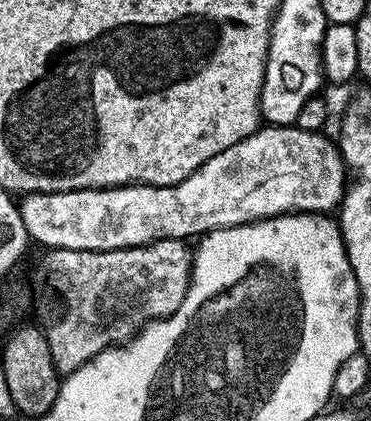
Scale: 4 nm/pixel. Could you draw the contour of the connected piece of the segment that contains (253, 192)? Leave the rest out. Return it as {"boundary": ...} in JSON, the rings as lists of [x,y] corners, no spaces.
{"boundary":[[[263,125],[252,136],[232,144],[232,148],[224,148],[212,160],[208,160],[192,176],[180,180],[174,186],[144,186],[131,184],[129,186],[109,186],[108,188],[84,188],[83,190],[69,190],[63,194],[27,194],[21,199],[20,209],[24,228],[28,228],[31,239],[39,242],[42,248],[52,250],[119,250],[120,248],[132,248],[143,246],[156,240],[165,238],[181,238],[183,240],[194,240],[212,230],[227,230],[233,226],[243,226],[249,222],[258,222],[262,218],[276,218],[280,214],[293,214],[295,212],[330,212],[330,209],[341,207],[342,197],[346,194],[348,185],[348,167],[342,160],[342,151],[337,145],[334,146],[325,138],[325,133],[312,130],[299,130],[297,125],[292,126],[271,126]]]}

